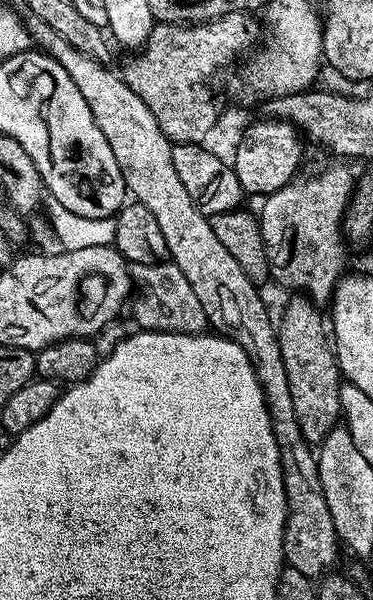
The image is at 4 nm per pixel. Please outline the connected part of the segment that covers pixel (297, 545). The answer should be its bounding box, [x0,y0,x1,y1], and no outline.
[29,18,341,580]

